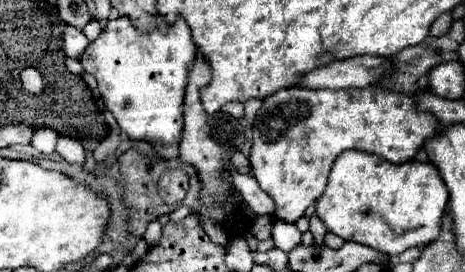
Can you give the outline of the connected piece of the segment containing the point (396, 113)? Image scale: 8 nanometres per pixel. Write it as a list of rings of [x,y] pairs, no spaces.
[[[378,85],[376,89],[366,87],[366,89],[340,89],[340,91],[294,87],[270,95],[268,101],[264,99],[262,109],[258,111],[254,123],[250,165],[252,165],[252,175],[258,181],[260,189],[266,191],[276,205],[274,215],[284,223],[296,223],[304,215],[306,207],[312,205],[322,195],[332,163],[342,151],[360,149],[384,157],[386,161],[398,165],[414,159],[414,155],[422,149],[424,141],[436,135],[440,135],[438,119],[428,111],[416,109],[416,99],[412,95],[402,95],[398,91],[382,89]]]

